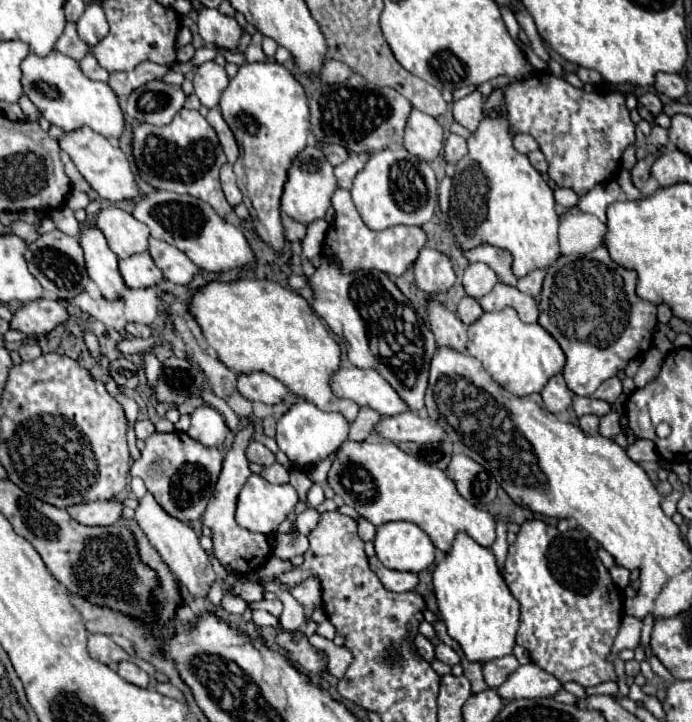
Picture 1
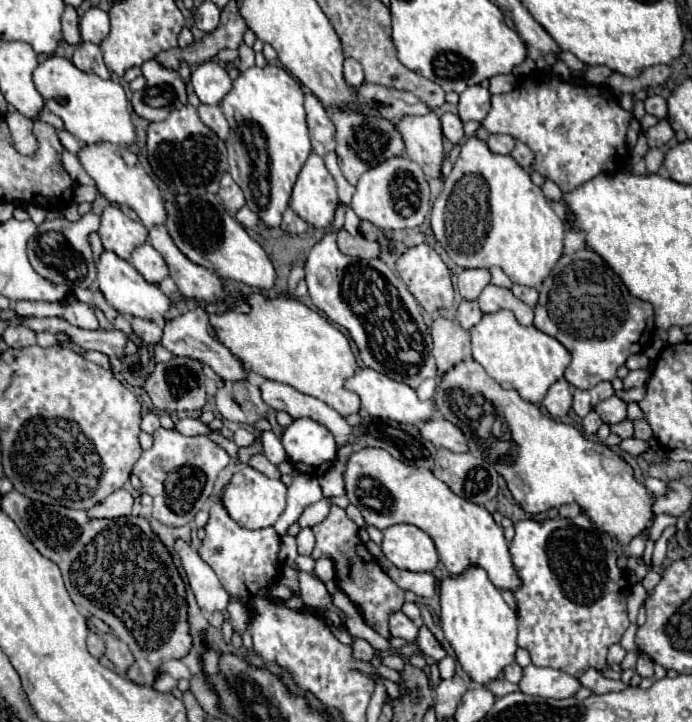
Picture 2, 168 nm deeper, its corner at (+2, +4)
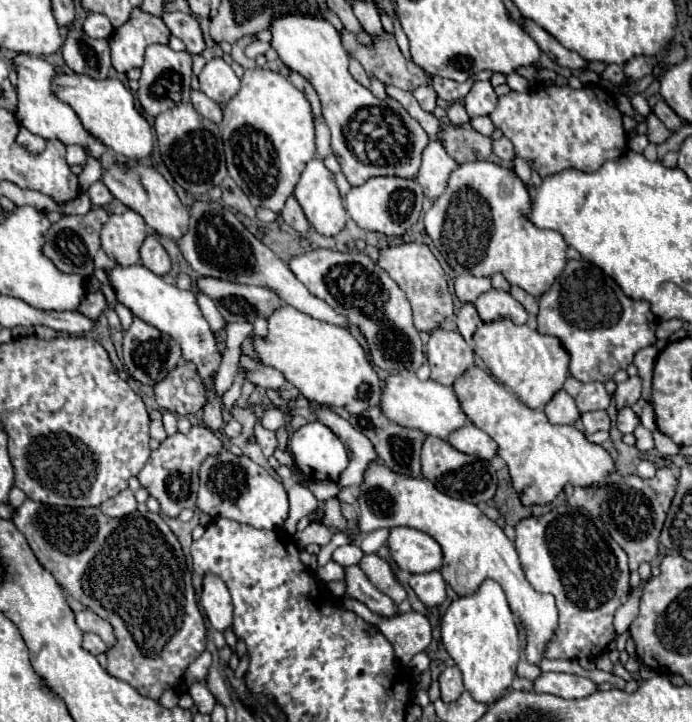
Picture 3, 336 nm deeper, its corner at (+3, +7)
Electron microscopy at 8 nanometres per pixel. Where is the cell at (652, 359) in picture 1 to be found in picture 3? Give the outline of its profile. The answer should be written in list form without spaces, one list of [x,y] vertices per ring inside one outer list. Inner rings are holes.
[[[629,376],[625,382],[617,384],[617,390],[615,390],[617,408],[633,406],[639,398],[641,398],[641,378],[639,376]]]

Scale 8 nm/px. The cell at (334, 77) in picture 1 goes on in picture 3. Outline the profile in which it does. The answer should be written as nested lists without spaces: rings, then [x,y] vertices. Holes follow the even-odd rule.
[[[351,60],[351,62],[349,62],[349,72],[351,72],[351,76],[353,76],[359,84],[363,84],[365,88],[369,88],[369,76],[365,74],[363,66],[361,66],[357,60]]]

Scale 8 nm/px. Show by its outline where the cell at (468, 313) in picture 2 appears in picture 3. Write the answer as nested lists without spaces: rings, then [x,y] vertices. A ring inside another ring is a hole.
[[[463,304],[461,310],[457,312],[457,328],[459,328],[461,336],[469,344],[471,344],[471,336],[473,336],[473,332],[475,332],[475,328],[477,328],[479,322],[481,322],[481,318],[479,318],[479,314],[477,314],[477,310],[475,310],[473,304]]]

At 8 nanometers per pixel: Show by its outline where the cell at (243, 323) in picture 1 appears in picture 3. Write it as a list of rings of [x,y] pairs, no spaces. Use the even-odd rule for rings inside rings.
[[[283,304],[269,316],[267,328],[267,336],[251,336],[253,350],[263,364],[277,368],[309,402],[343,406],[349,414],[361,414],[379,404],[381,380],[347,328],[317,320],[289,304]]]

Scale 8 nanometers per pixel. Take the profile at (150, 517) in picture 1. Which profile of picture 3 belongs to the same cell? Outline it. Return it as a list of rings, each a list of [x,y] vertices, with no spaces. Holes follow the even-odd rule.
[[[207,572],[203,576],[199,600],[215,630],[223,632],[227,626],[231,626],[233,602],[231,602],[231,594],[229,594],[225,582],[219,576],[215,576],[211,572]]]

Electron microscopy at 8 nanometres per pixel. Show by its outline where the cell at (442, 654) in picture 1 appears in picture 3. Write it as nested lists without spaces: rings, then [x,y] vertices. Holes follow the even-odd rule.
[[[343,598],[343,608],[349,612],[355,612],[359,618],[363,618],[369,624],[375,624],[381,634],[391,642],[395,650],[395,662],[401,666],[407,666],[407,662],[417,654],[429,648],[431,644],[431,626],[427,616],[419,612],[409,612],[409,614],[397,614],[393,618],[381,620],[381,616],[369,612],[365,604]]]

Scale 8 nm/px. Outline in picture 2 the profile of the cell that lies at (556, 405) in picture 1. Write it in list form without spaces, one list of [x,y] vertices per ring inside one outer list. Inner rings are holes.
[[[566,379],[556,381],[556,383],[548,389],[548,395],[546,395],[546,399],[542,401],[542,405],[546,407],[546,411],[548,411],[552,417],[564,417],[564,415],[568,415],[570,405],[572,405],[570,383],[568,383]]]

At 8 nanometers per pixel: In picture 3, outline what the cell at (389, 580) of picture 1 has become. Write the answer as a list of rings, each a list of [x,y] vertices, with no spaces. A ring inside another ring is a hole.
[[[441,572],[411,574],[409,586],[425,606],[439,606],[445,600],[445,580]]]

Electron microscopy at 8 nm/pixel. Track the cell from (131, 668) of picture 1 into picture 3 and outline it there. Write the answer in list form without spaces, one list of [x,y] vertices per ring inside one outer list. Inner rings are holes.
[[[83,610],[83,612],[75,614],[75,620],[77,620],[77,626],[79,626],[83,632],[93,632],[93,634],[97,634],[109,648],[113,648],[113,646],[117,644],[117,638],[115,638],[115,634],[113,634],[113,626],[111,626],[107,620],[99,618],[95,612]]]

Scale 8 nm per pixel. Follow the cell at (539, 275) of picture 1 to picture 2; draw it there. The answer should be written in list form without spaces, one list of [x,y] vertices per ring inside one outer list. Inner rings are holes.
[[[512,285],[512,293],[514,293],[518,299],[522,299],[526,305],[530,305],[530,307],[534,307],[536,301],[538,301],[538,289],[534,289],[534,287]]]

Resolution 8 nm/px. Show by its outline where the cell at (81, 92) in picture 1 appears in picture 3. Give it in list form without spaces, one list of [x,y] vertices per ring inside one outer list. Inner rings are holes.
[[[61,72],[53,76],[53,94],[69,104],[73,112],[79,116],[83,128],[103,142],[107,148],[111,148],[115,154],[131,158],[131,160],[141,160],[151,154],[153,150],[153,134],[147,124],[147,120],[135,110],[133,94],[123,86],[121,80],[117,78],[105,78],[105,80],[95,80],[85,74],[75,74],[75,72]]]

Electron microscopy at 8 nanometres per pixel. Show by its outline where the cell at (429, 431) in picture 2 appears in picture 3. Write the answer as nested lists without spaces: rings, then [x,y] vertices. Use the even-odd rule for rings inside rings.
[[[465,424],[463,428],[453,430],[447,442],[463,454],[473,454],[483,460],[491,460],[497,454],[497,444],[493,444],[493,440],[473,424]]]

